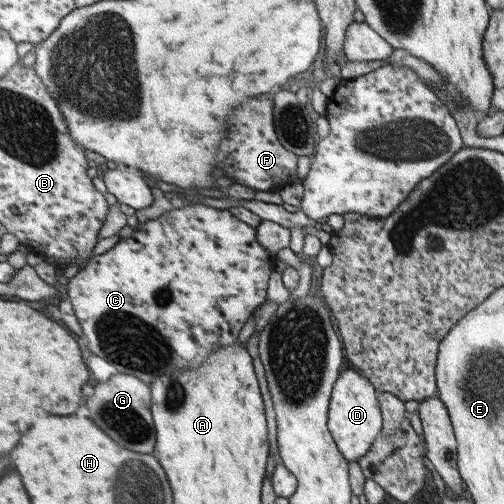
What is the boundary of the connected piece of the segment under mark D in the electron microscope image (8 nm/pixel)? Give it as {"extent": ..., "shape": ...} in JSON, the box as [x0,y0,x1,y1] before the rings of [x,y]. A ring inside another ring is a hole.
{"extent":[329,369,382,461],"shape":[[[350,369],[342,372],[338,378],[338,392],[334,392],[334,408],[329,408],[329,411],[330,428],[334,428],[334,436],[338,436],[337,447],[342,448],[347,461],[358,461],[371,449],[382,430],[380,407],[376,390],[366,378]]]}

